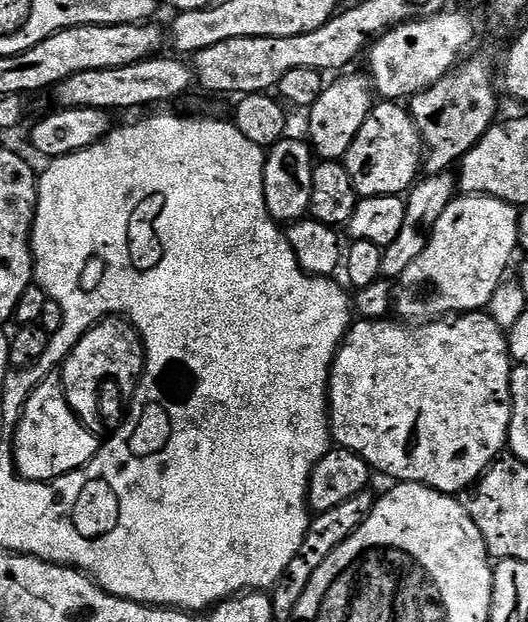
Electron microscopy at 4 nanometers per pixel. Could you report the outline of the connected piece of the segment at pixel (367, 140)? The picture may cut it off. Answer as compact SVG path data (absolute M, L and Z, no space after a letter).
M390 99L375 104L371 108L370 114L364 119L364 127L360 127L360 131L354 136L352 147L348 147L344 164L359 198L397 197L405 194L419 180L420 174L423 172L424 146L422 136L416 127L414 118L410 115L409 108L402 106L401 109L398 105L401 104Z

